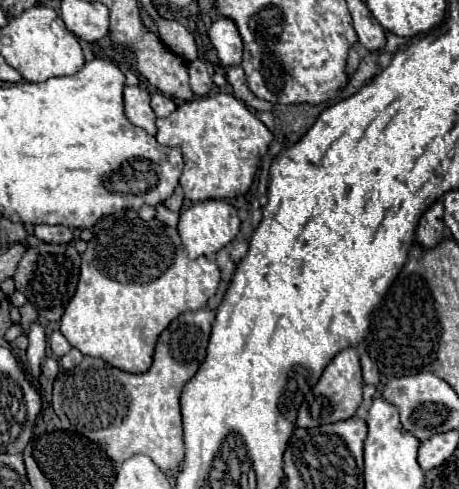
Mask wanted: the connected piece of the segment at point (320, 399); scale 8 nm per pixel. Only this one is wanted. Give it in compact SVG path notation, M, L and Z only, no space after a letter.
M347 348L339 352L329 366L323 370L319 382L311 388L311 392L305 396L299 414L297 414L297 426L299 428L315 428L319 424L329 424L329 422L339 422L345 418L351 418L361 404L361 388L363 388L363 378L361 378L361 362L357 348Z

